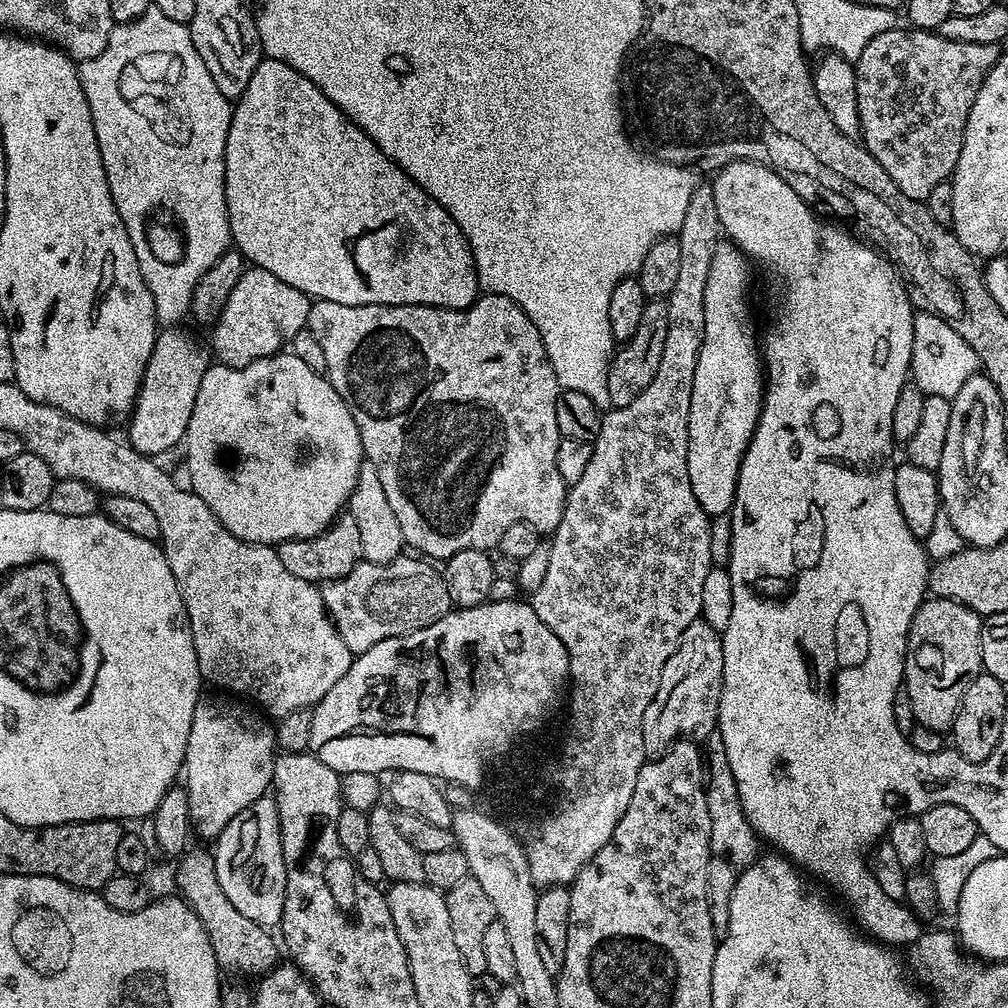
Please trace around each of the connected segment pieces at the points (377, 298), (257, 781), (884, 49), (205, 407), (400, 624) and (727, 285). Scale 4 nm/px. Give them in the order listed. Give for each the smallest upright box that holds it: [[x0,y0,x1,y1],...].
[[222,59,481,308],[182,694,278,841],[854,26,1002,202],[184,354,365,546],[323,554,453,654],[688,242,766,518]]

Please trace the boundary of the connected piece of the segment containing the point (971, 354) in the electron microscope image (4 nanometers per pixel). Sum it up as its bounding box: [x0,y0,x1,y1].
[911,311,978,400]

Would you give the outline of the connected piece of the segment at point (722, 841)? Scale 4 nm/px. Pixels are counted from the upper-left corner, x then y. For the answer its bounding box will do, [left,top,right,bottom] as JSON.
[706,733,758,870]

